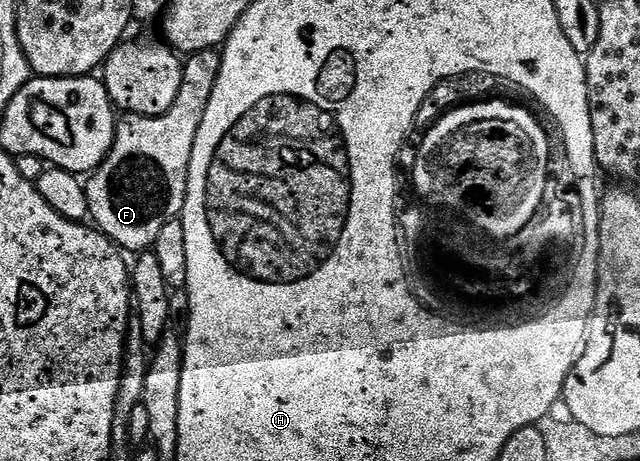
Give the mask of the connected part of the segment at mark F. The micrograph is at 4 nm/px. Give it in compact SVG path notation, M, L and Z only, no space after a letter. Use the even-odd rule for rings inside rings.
M219 50L197 51L184 63L182 89L171 109L165 115L121 114L116 124L116 136L110 153L102 161L100 168L87 176L88 214L91 222L95 230L112 240L125 252L139 253L152 249L162 229L170 222L181 218L186 201L186 185L190 157L194 149L194 137L198 137L202 117L206 117L206 105L210 105L210 97L214 93L219 72Z

